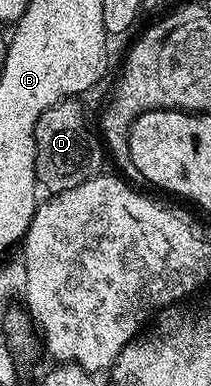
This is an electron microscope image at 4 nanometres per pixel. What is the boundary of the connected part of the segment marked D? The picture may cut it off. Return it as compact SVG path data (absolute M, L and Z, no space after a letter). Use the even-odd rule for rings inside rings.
M64 100L45 108L35 125L35 176L40 187L51 194L60 194L69 188L77 188L85 180L94 178L100 173L99 166L105 162L105 150L100 139L87 127L87 118L83 115L83 106L79 100Z

